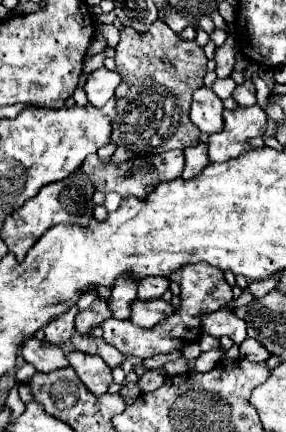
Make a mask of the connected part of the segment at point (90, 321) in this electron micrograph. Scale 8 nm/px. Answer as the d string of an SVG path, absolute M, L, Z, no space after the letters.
M97 298L87 310L79 312L75 318L75 328L83 334L87 334L91 330L91 326L101 324L103 320L107 320L111 316L111 308L107 304L107 298Z

